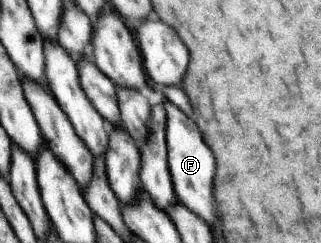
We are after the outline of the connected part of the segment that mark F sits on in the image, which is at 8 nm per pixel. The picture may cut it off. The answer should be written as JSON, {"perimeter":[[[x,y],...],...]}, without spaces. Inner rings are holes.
{"perimeter":[[[163,97],[163,109],[166,112],[166,149],[168,151],[168,161],[170,176],[173,178],[174,192],[177,194],[177,201],[183,204],[190,212],[195,213],[205,220],[209,225],[215,219],[215,207],[213,207],[213,197],[211,197],[211,177],[215,169],[213,155],[209,147],[201,141],[201,135],[197,131],[197,125],[185,117],[173,102]]]}

